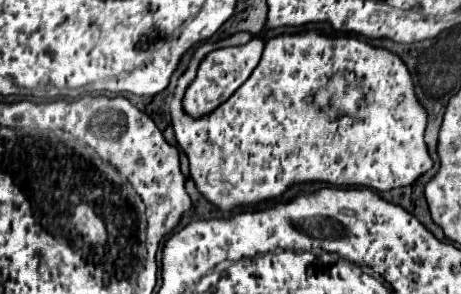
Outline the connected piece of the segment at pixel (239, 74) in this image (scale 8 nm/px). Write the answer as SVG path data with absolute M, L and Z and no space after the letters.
M256 36L252 42L236 46L236 48L220 48L210 52L198 66L196 78L192 80L192 84L186 88L184 94L184 102L182 108L188 116L206 116L212 110L216 110L220 104L224 104L252 74L252 70L258 66L260 62L260 54L262 54L264 42L262 36Z

